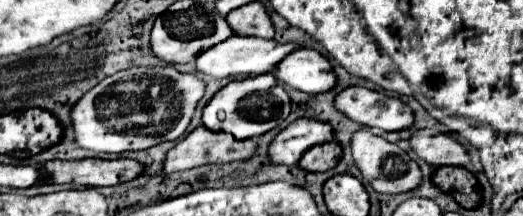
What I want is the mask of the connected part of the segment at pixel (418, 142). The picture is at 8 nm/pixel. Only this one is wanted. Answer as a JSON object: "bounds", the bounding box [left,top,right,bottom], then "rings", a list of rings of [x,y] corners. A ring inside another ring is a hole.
{"bounds":[409,130,469,166],"rings":[[[413,130],[409,138],[413,152],[431,166],[463,166],[469,162],[465,148],[449,134],[433,130]]]}

